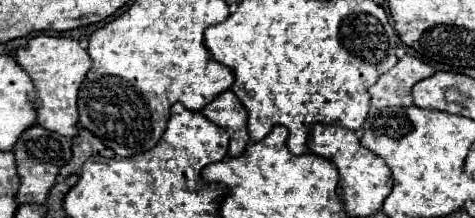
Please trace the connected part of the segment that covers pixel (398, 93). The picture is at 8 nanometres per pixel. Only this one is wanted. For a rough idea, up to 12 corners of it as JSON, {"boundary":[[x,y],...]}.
{"boundary":[[404,54],[370,88],[374,108],[412,106],[412,86],[436,70]]}

